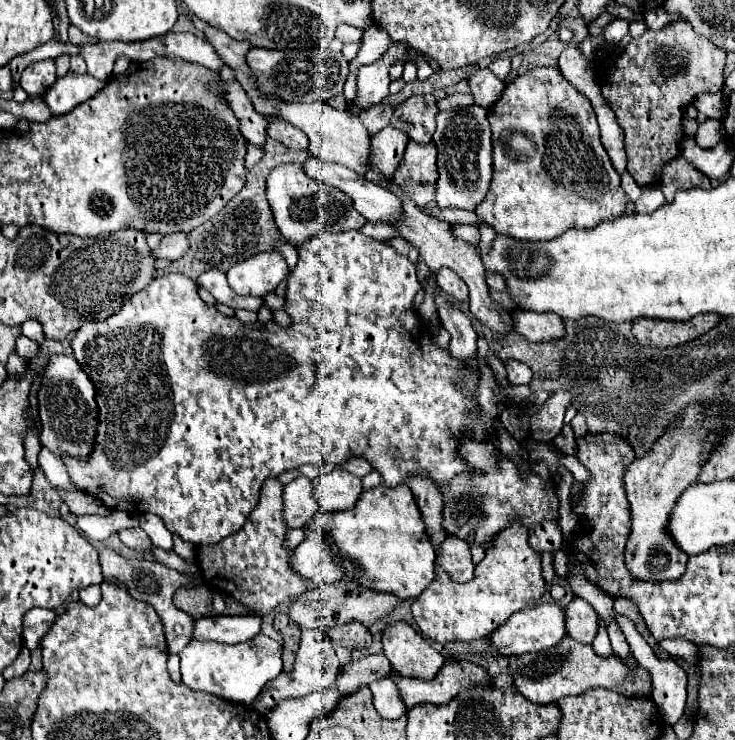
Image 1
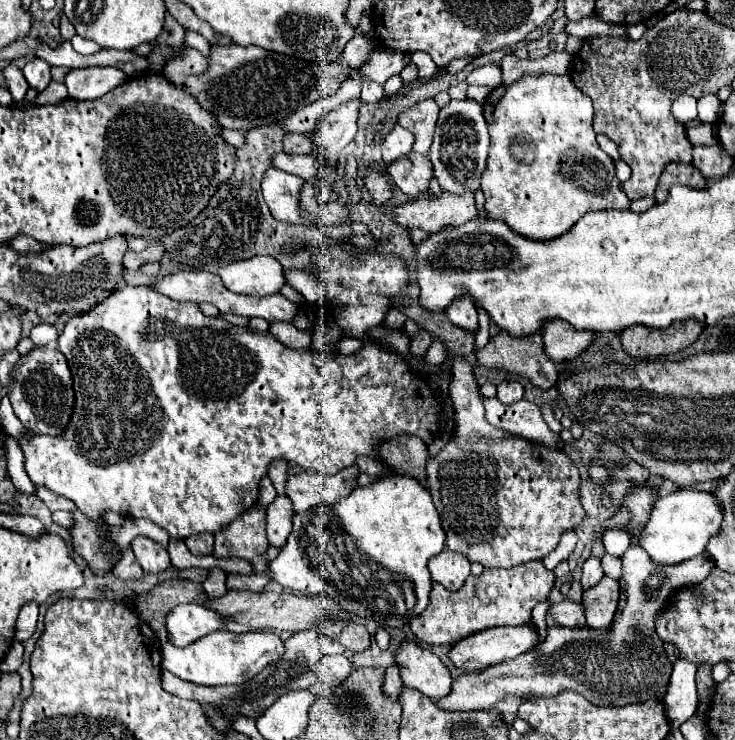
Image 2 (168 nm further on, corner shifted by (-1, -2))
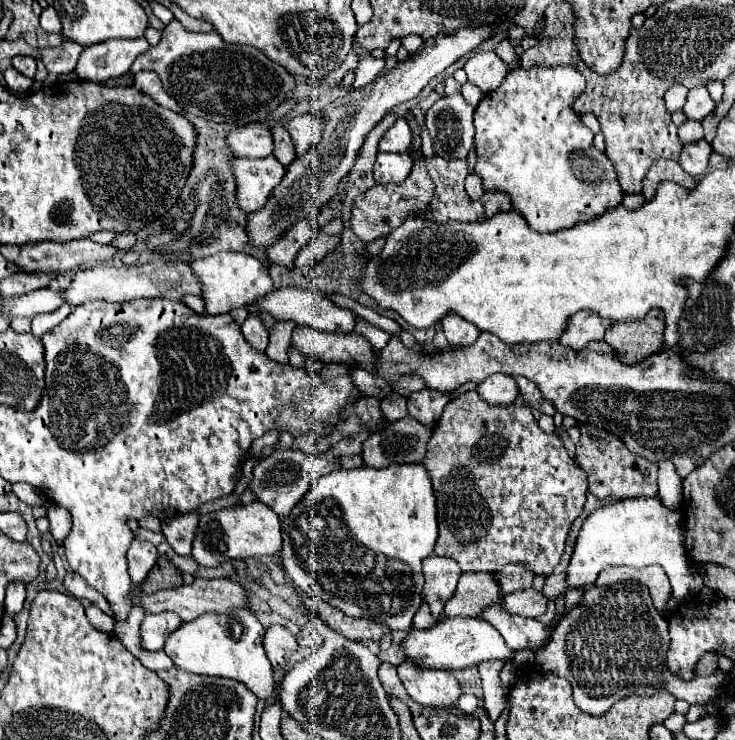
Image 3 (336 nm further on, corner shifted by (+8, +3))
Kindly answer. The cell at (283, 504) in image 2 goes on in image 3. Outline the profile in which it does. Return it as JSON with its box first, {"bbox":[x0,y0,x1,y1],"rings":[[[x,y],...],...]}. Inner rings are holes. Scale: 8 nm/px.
{"bbox":[191,500,281,568],"rings":[[[259,500],[249,506],[233,506],[233,508],[223,508],[219,512],[209,512],[199,522],[191,556],[197,564],[209,568],[215,568],[231,558],[275,556],[281,550],[279,528],[281,528],[279,516],[275,516],[275,512]]]}

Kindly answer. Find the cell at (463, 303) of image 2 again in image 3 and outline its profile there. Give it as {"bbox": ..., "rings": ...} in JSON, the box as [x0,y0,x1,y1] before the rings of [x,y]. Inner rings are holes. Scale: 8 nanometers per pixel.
{"bbox":[441,312,481,346],"rings":[[[449,312],[441,320],[441,324],[443,324],[445,338],[449,340],[449,344],[455,344],[455,346],[471,346],[481,334],[479,328],[475,328],[475,324],[471,324],[469,320],[463,320],[455,312]]]}

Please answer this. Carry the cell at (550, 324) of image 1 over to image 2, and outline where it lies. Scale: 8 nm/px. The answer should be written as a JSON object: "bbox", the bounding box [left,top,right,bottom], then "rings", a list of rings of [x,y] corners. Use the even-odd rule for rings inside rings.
{"bbox":[542,319,594,361],"rings":[[[560,319],[548,321],[542,333],[544,333],[542,339],[546,345],[546,353],[554,361],[568,361],[572,357],[578,357],[584,349],[588,349],[588,345],[592,345],[594,337],[592,331],[572,329],[572,325]]]}

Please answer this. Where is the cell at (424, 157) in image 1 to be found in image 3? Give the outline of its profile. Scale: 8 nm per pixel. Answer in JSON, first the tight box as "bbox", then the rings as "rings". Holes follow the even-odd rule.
{"bbox":[375,152,413,184],"rings":[[[409,152],[403,154],[377,154],[375,180],[379,184],[401,184],[411,174],[413,160]]]}

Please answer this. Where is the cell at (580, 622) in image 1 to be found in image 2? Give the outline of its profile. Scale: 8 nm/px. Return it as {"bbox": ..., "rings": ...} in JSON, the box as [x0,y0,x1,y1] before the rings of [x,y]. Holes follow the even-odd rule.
{"bbox":[550,599,586,627],"rings":[[[564,599],[558,605],[552,605],[550,615],[558,625],[564,625],[564,627],[584,627],[586,625],[582,605],[568,601],[568,599]]]}

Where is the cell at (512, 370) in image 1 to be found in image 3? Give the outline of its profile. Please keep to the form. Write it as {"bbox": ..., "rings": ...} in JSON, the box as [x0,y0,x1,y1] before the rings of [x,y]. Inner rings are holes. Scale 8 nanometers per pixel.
{"bbox":[477,374,519,406],"rings":[[[507,374],[489,376],[485,382],[481,382],[477,386],[477,392],[491,406],[509,406],[515,402],[515,398],[519,394],[515,380]]]}

